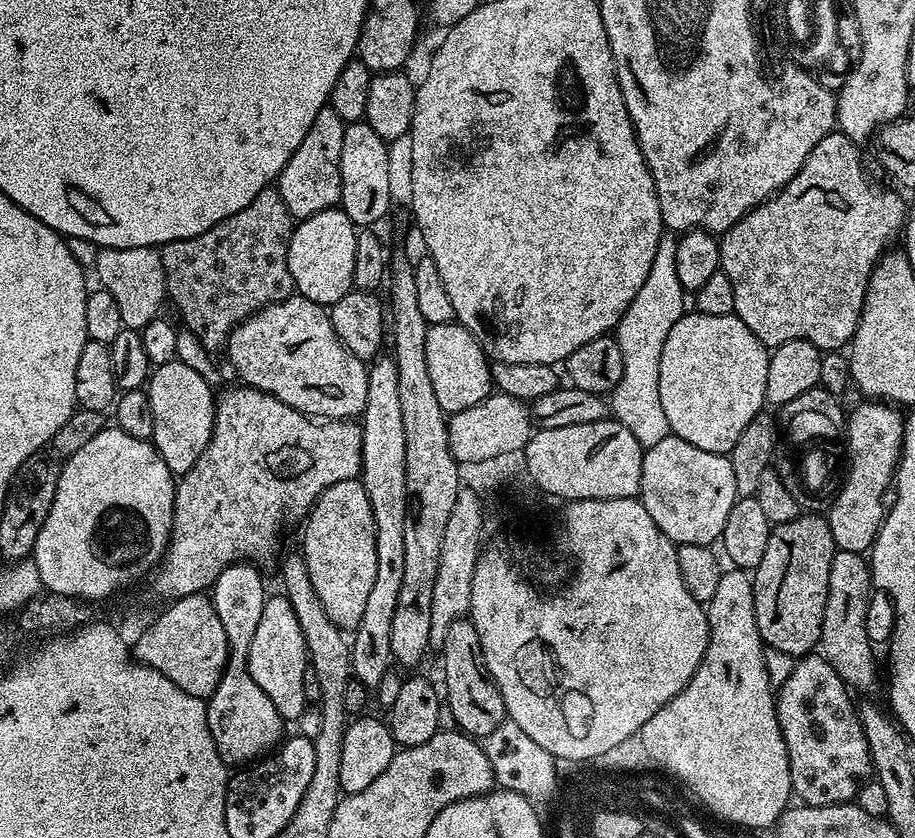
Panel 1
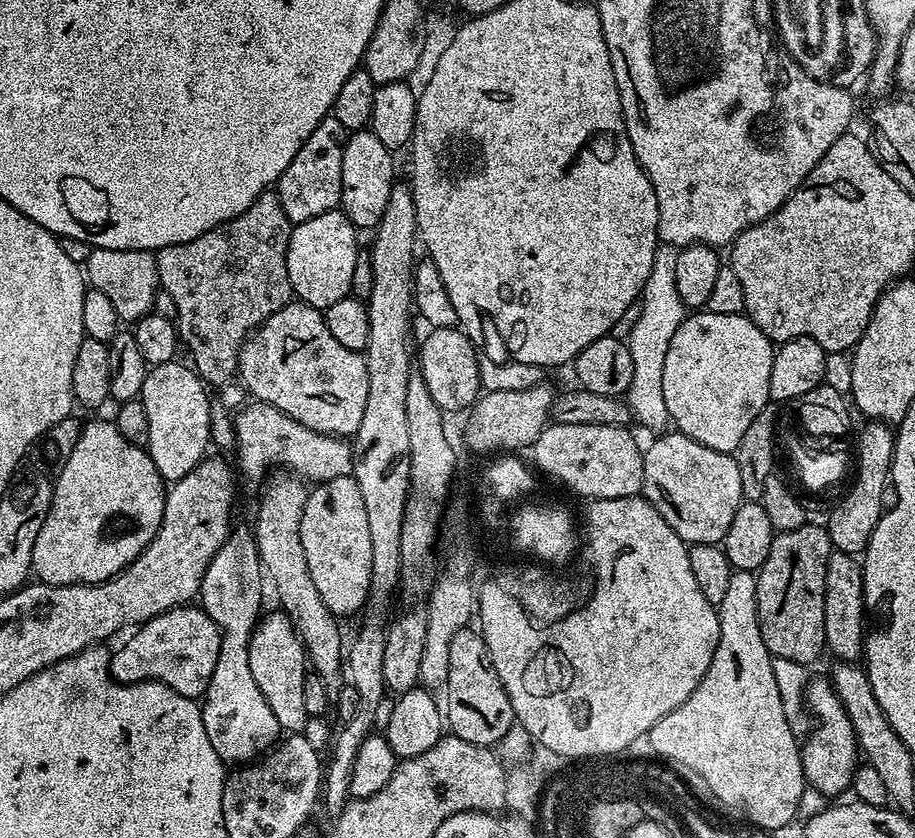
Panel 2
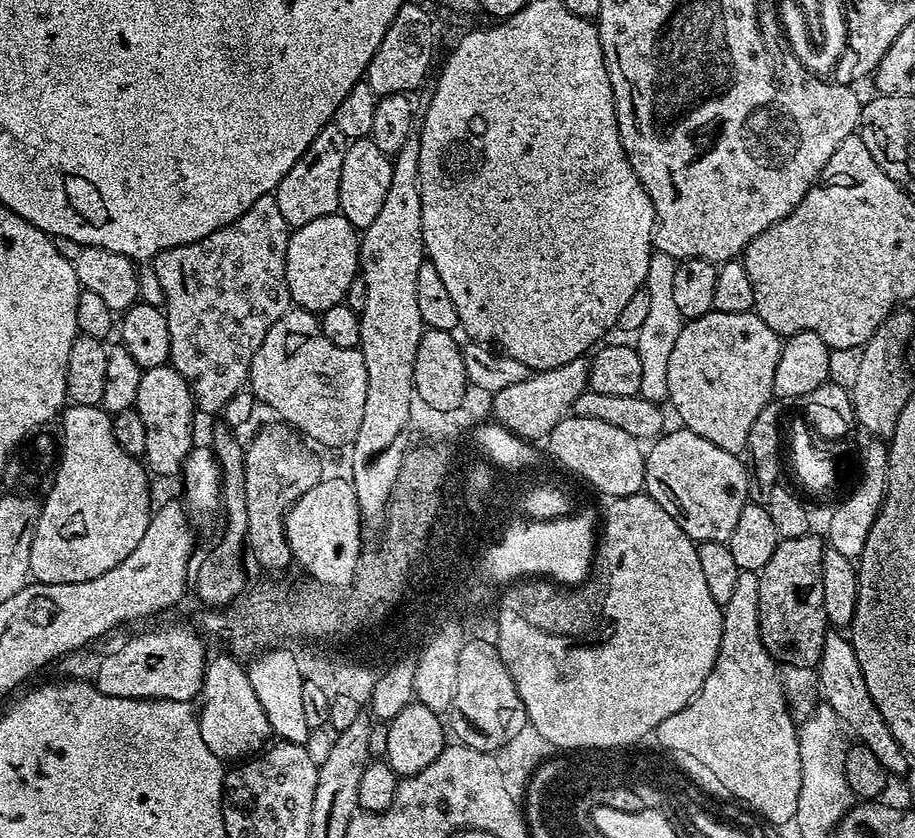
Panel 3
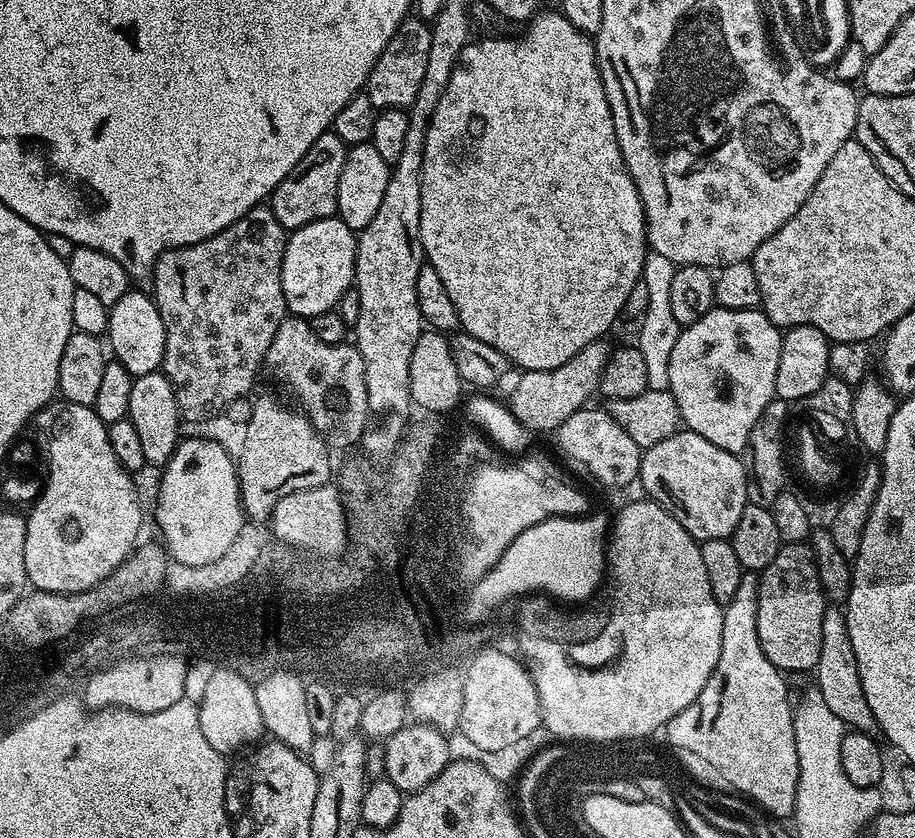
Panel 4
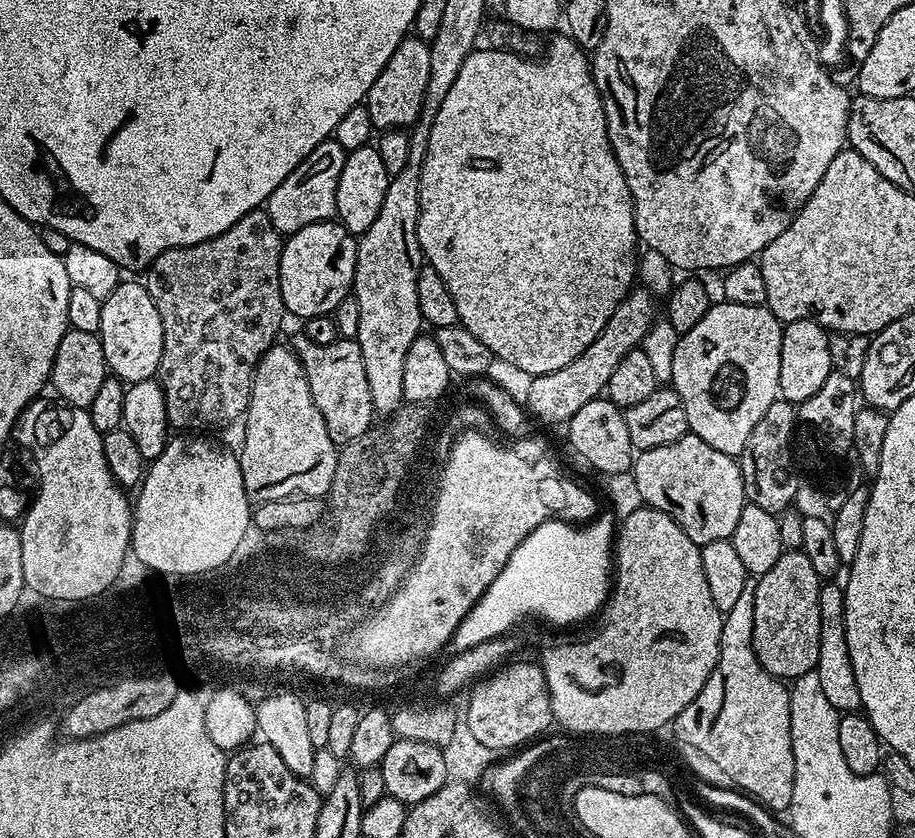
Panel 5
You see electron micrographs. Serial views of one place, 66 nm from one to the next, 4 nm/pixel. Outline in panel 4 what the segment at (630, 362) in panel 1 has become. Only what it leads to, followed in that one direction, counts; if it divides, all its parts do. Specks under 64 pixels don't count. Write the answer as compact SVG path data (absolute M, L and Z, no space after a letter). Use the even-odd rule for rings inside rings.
M649 251L644 257L644 274L642 277L642 292L648 295L648 301L644 304L644 317L640 320L640 341L638 347L642 354L642 359L646 362L646 382L651 390L668 391L670 382L670 350L674 350L674 342L678 342L680 337L681 324L678 318L674 318L674 310L670 310L670 282L674 282L674 274L677 265L670 262L670 258L664 257L657 252Z

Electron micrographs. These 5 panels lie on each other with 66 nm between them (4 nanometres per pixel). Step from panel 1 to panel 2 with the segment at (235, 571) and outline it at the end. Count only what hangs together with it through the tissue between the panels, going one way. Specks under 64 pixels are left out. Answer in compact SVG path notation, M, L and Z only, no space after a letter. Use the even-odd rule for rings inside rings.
M237 523L228 533L228 540L210 558L206 566L206 574L200 583L200 594L198 597L199 607L204 613L219 626L220 644L217 665L214 666L214 673L211 674L210 686L204 692L201 703L203 714L203 726L206 727L206 736L225 764L244 764L257 759L262 753L271 749L279 739L282 729L274 715L273 710L267 705L258 689L258 684L250 671L249 642L252 634L256 631L256 625L261 619L260 607L264 604L264 584L266 576L260 566L260 555L256 553L256 542L251 527Z

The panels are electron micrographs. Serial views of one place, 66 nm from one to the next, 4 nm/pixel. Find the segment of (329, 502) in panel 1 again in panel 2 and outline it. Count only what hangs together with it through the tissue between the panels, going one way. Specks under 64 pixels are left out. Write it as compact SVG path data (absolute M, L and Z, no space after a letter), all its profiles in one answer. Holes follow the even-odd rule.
M355 476L322 480L309 491L300 533L306 566L310 566L310 578L314 578L314 586L332 615L345 618L361 611L368 601L372 563L370 521L366 519L366 505L362 503L362 490L358 490Z

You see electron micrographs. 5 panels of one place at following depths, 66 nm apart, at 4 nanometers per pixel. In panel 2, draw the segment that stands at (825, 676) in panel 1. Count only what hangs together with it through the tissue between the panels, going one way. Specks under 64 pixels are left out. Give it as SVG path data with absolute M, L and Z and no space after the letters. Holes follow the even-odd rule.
M809 679L808 689L804 691L804 703L807 711L814 717L814 727L803 737L800 744L805 785L811 786L825 798L836 796L839 792L847 793L851 789L852 776L858 767L858 749L854 726L838 694L832 689L831 679Z

